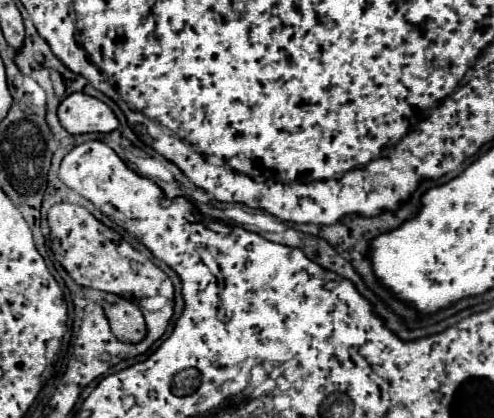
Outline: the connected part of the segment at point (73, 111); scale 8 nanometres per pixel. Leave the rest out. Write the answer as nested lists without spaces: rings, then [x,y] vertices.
[[[83,92],[69,94],[57,110],[61,126],[69,134],[87,134],[87,132],[111,132],[119,126],[119,120],[107,104],[87,96]]]

